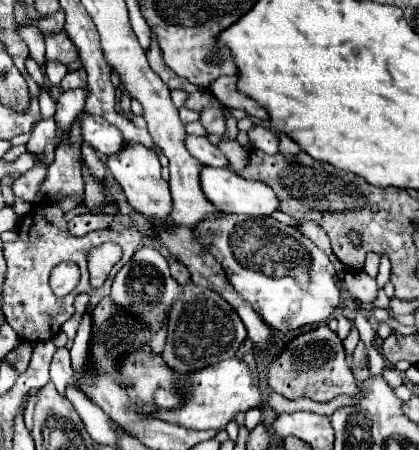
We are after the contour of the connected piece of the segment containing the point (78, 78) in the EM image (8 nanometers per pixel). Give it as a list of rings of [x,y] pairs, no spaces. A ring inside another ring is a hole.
[[[76,70],[76,72],[68,72],[62,82],[60,82],[60,88],[62,90],[74,90],[74,88],[84,88],[86,84],[86,70]]]

